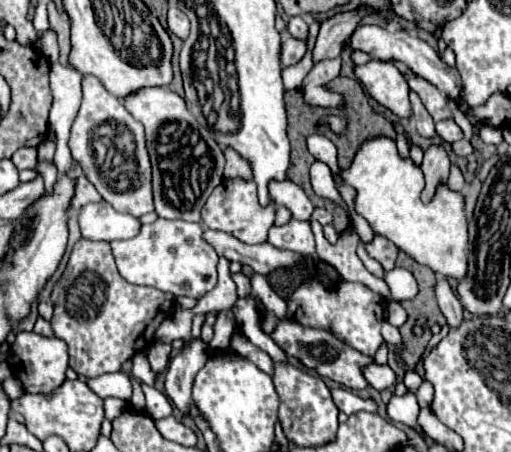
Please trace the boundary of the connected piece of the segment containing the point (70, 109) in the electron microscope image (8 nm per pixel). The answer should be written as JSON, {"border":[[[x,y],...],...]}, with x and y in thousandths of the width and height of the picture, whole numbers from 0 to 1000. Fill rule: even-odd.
{"border":[[[115,139],[100,144],[100,201],[104,201],[104,237],[96,250],[96,281],[112,299],[112,334],[108,365],[115,383],[131,383],[135,392],[151,392],[159,369],[143,365],[143,347],[135,338],[135,290],[151,259],[159,228],[159,162],[131,153]]]}

